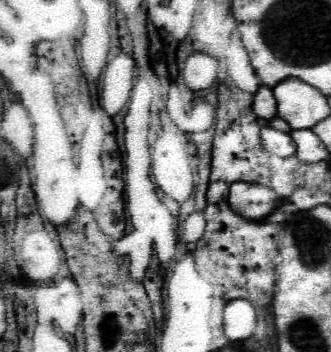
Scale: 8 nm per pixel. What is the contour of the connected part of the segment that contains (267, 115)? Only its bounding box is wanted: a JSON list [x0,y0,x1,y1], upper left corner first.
[253,86,277,122]

